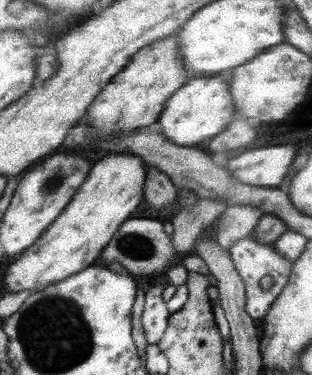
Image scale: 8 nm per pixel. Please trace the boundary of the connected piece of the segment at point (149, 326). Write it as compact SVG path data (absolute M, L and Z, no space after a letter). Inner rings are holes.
M157 285L145 293L145 305L141 318L147 344L158 344L169 326L172 312L169 310L168 303L162 299L162 290L164 286Z

